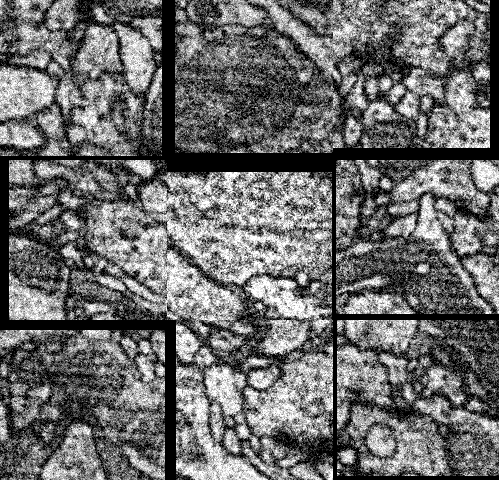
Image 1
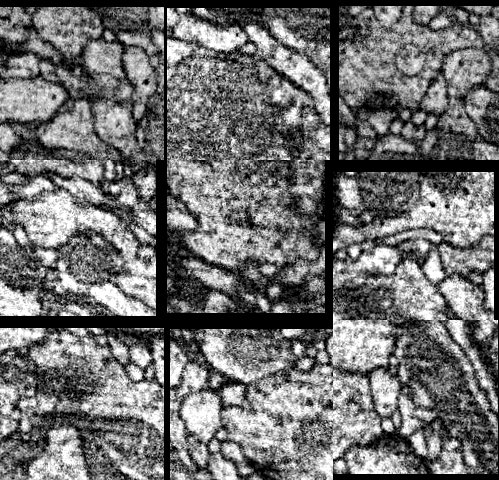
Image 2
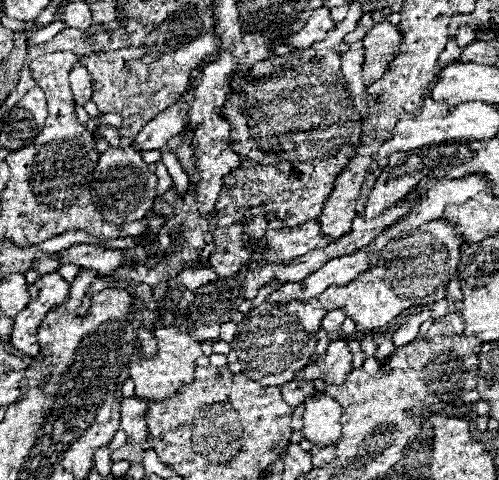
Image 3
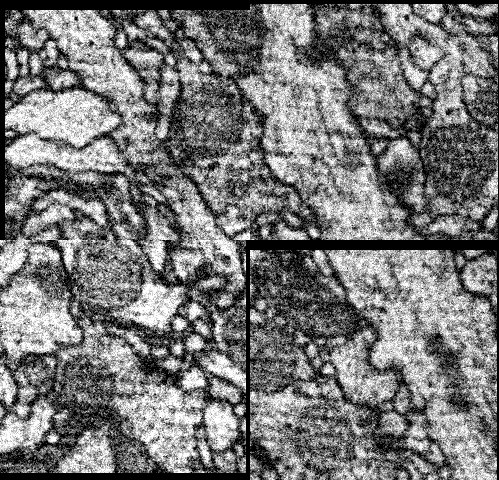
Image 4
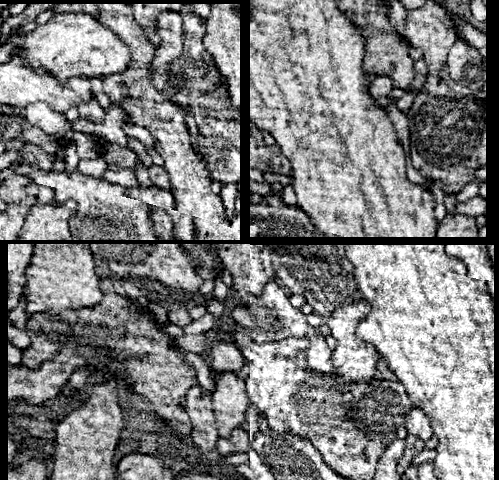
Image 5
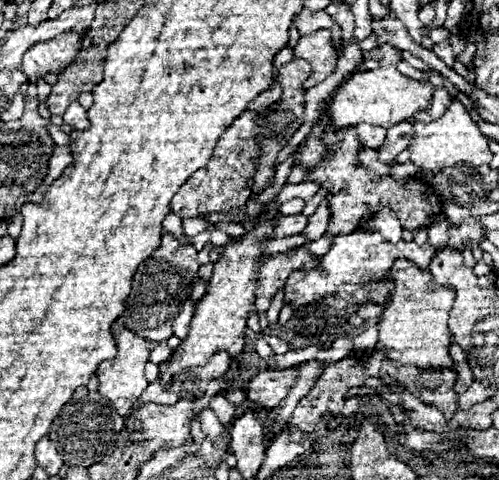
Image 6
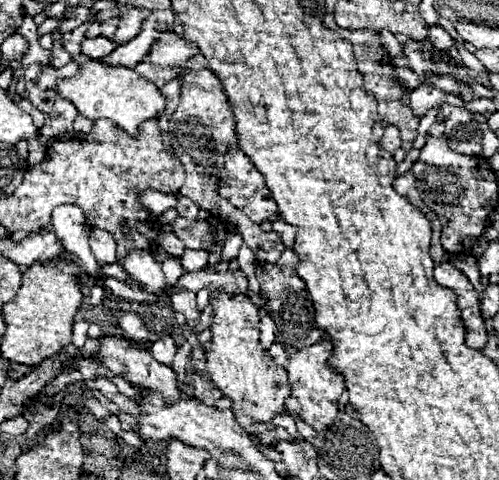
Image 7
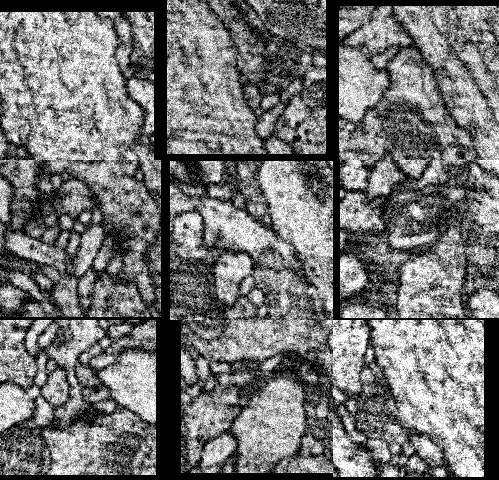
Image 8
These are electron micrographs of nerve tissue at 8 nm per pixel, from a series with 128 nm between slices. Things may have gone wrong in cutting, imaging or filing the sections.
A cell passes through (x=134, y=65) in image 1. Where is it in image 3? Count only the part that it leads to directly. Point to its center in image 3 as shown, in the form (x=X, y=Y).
(x=351, y=63)

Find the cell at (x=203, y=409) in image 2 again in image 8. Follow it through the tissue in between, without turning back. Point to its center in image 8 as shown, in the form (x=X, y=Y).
(x=231, y=268)

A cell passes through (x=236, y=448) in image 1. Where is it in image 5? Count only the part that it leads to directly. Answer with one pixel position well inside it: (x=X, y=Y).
(x=250, y=461)

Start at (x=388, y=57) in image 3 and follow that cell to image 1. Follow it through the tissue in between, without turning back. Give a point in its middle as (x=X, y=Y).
(x=100, y=51)

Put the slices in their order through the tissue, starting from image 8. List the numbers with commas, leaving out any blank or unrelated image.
8, 7, 6, 5, 4, 3, 2, 1

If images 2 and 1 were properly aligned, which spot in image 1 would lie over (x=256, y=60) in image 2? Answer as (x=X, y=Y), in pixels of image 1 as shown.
(x=273, y=33)

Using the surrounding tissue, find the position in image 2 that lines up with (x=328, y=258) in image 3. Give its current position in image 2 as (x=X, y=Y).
(x=181, y=247)

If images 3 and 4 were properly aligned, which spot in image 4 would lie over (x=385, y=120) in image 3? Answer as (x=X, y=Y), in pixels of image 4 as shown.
(x=130, y=143)

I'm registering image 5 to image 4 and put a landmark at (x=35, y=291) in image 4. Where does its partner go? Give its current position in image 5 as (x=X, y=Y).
(x=51, y=248)

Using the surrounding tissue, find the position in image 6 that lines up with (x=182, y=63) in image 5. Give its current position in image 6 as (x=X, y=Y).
(x=292, y=109)

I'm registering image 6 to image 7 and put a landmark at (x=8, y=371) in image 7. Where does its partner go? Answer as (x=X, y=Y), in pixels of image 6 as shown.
(x=429, y=382)

